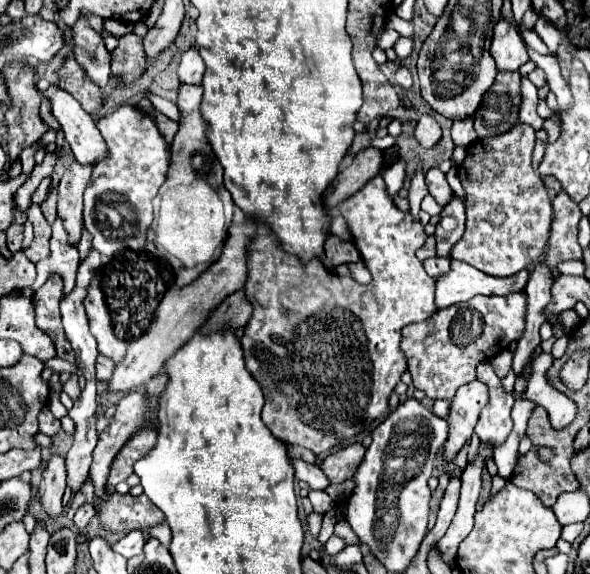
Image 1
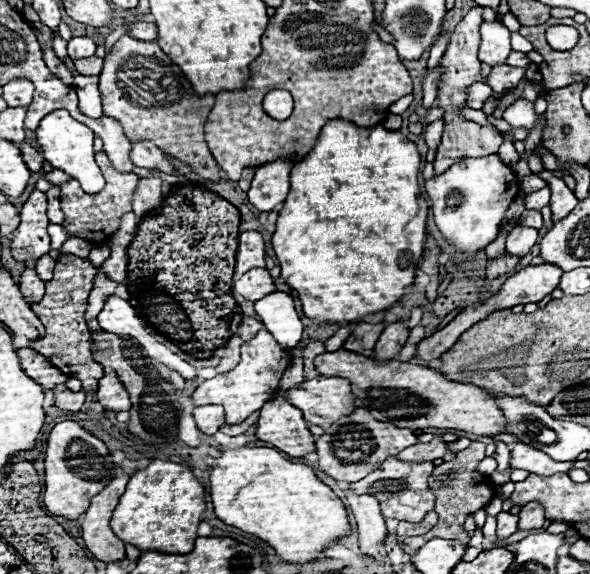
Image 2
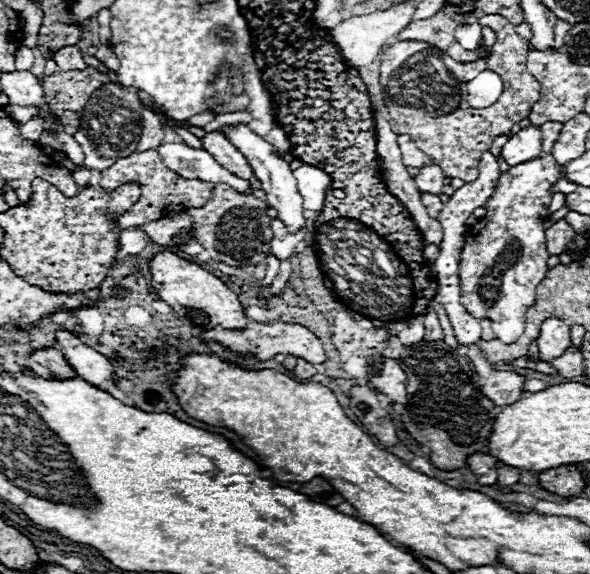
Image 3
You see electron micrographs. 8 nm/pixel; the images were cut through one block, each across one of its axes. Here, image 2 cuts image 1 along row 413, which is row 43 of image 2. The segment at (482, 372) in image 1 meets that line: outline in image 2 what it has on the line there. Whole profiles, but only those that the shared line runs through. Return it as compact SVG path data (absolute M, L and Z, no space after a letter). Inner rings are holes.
M484 22L480 28L482 44L480 44L480 62L494 66L506 64L506 56L512 52L510 48L510 30L502 22Z

